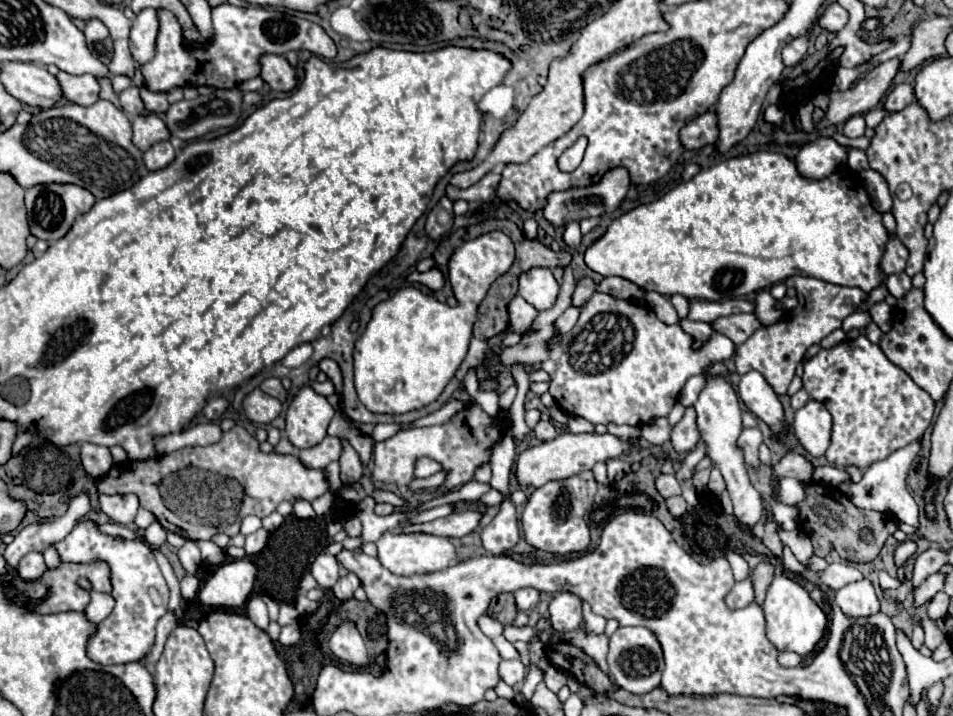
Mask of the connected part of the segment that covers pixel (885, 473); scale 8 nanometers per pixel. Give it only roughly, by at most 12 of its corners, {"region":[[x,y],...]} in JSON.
{"region":[[921,438],[839,488],[857,508],[891,512],[919,528],[905,488]]}

